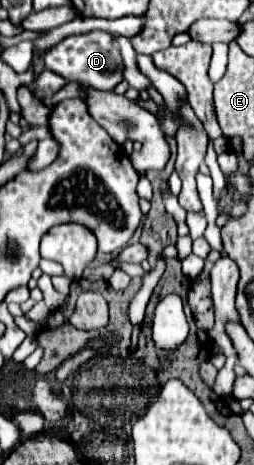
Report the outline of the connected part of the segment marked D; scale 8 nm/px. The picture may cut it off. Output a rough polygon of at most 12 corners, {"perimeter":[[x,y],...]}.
{"perimeter":[[107,31],[65,37],[45,67],[111,91],[125,79]]}

